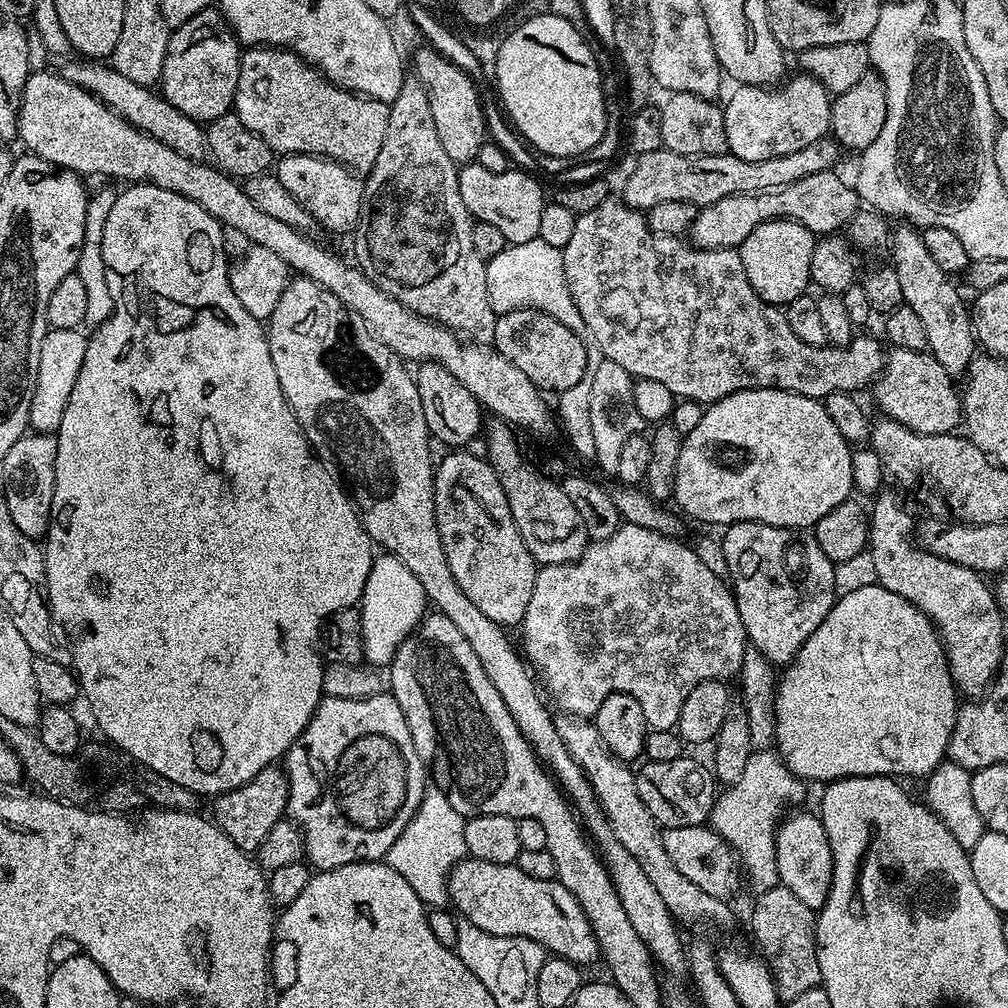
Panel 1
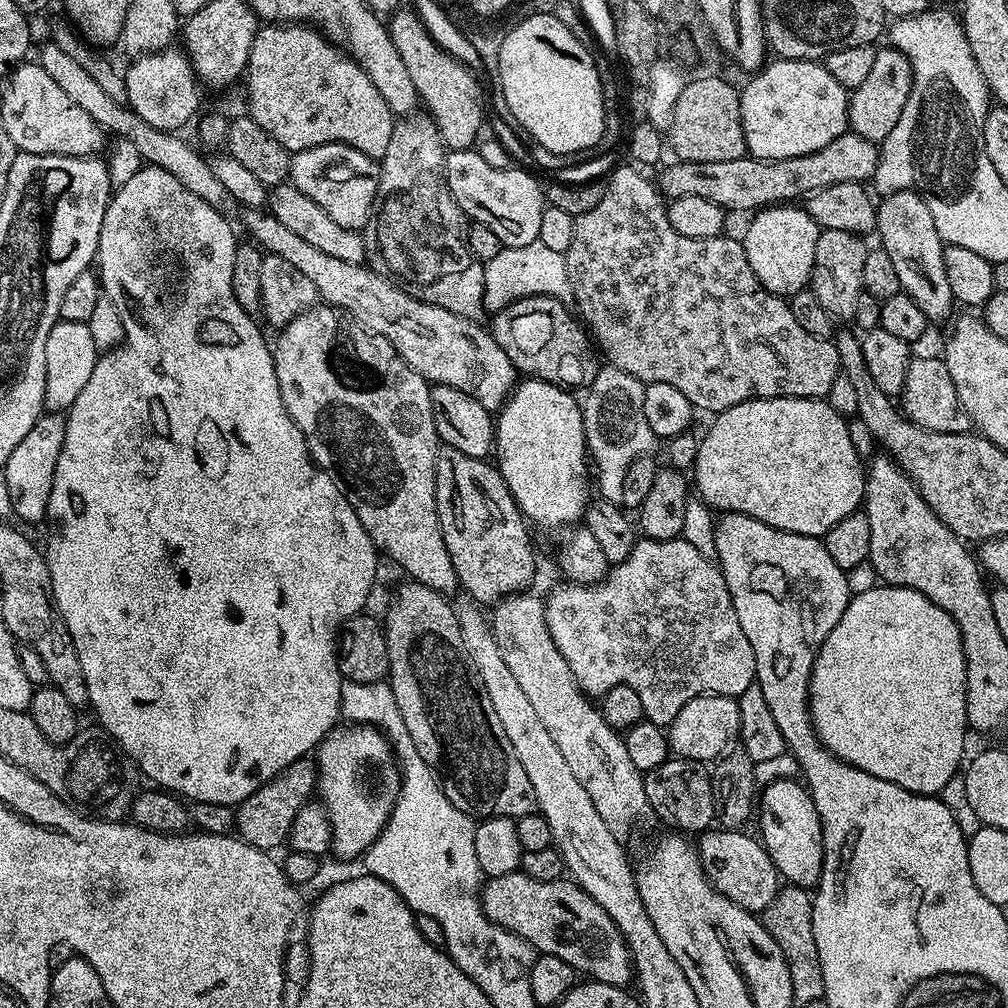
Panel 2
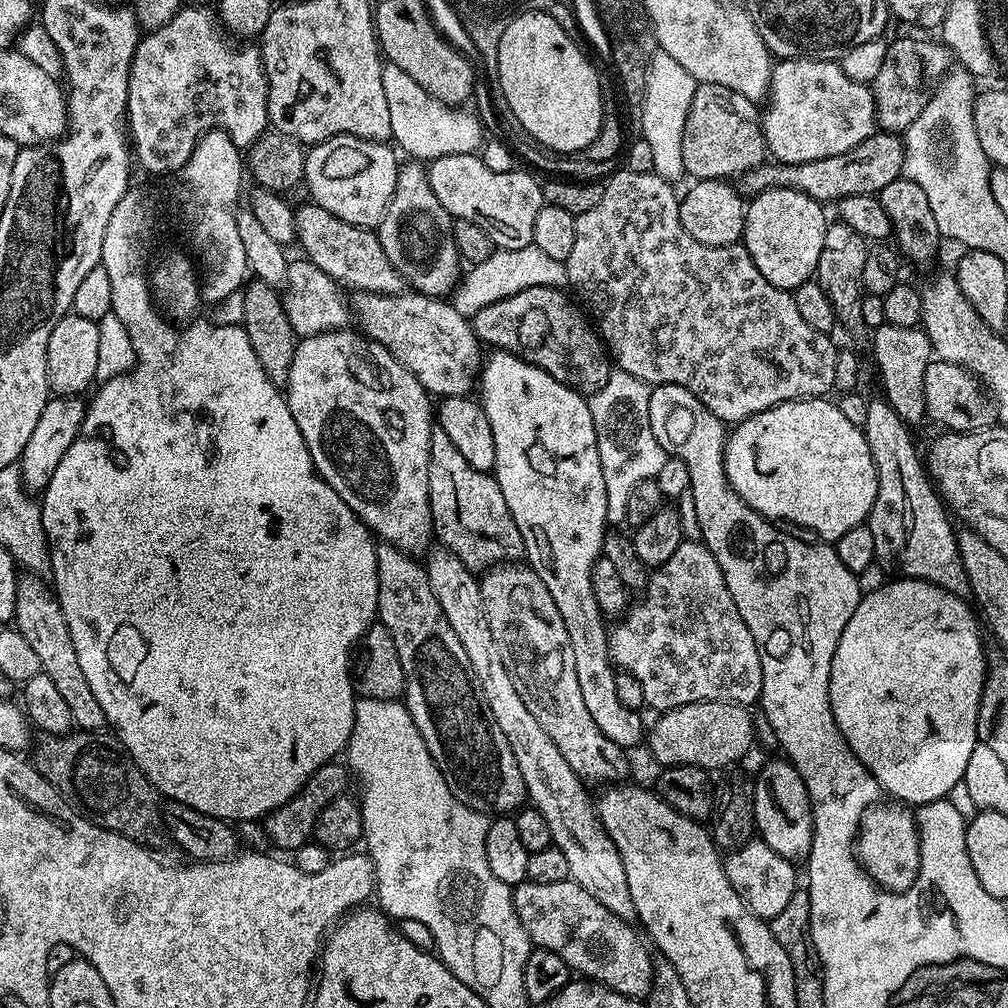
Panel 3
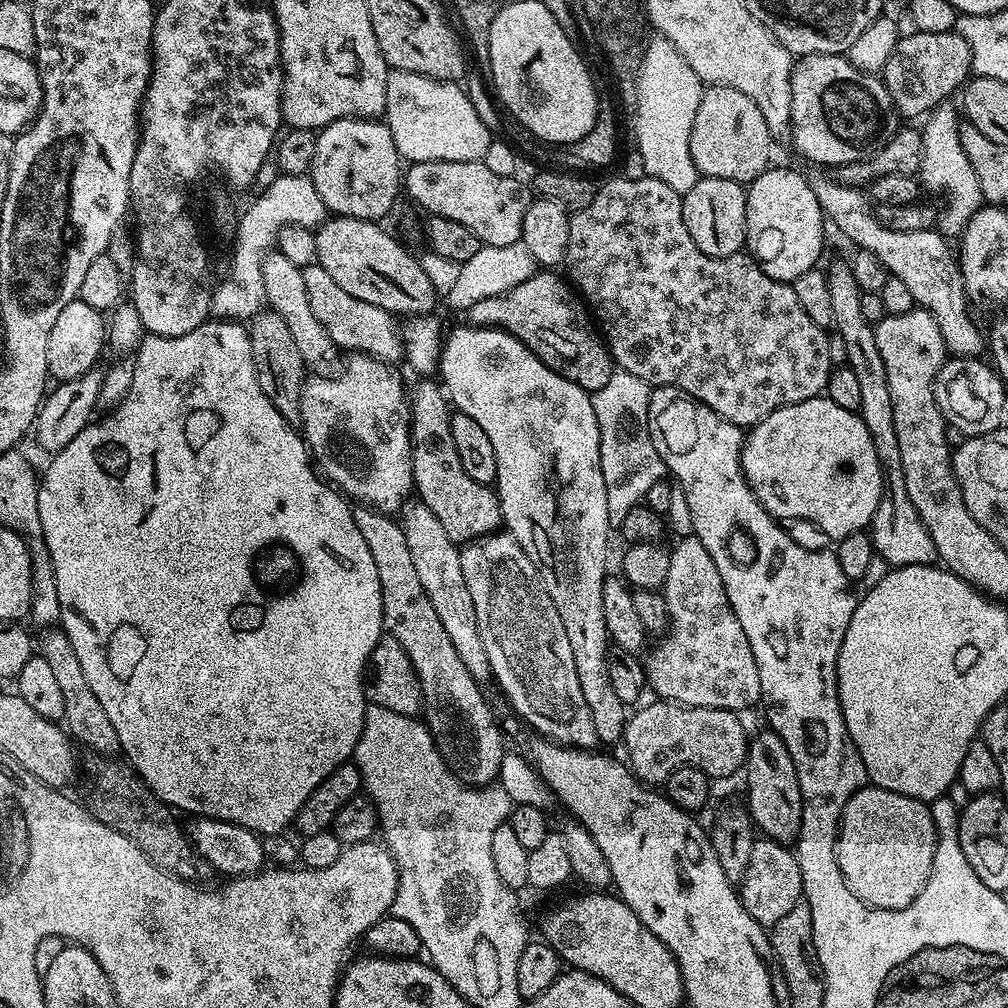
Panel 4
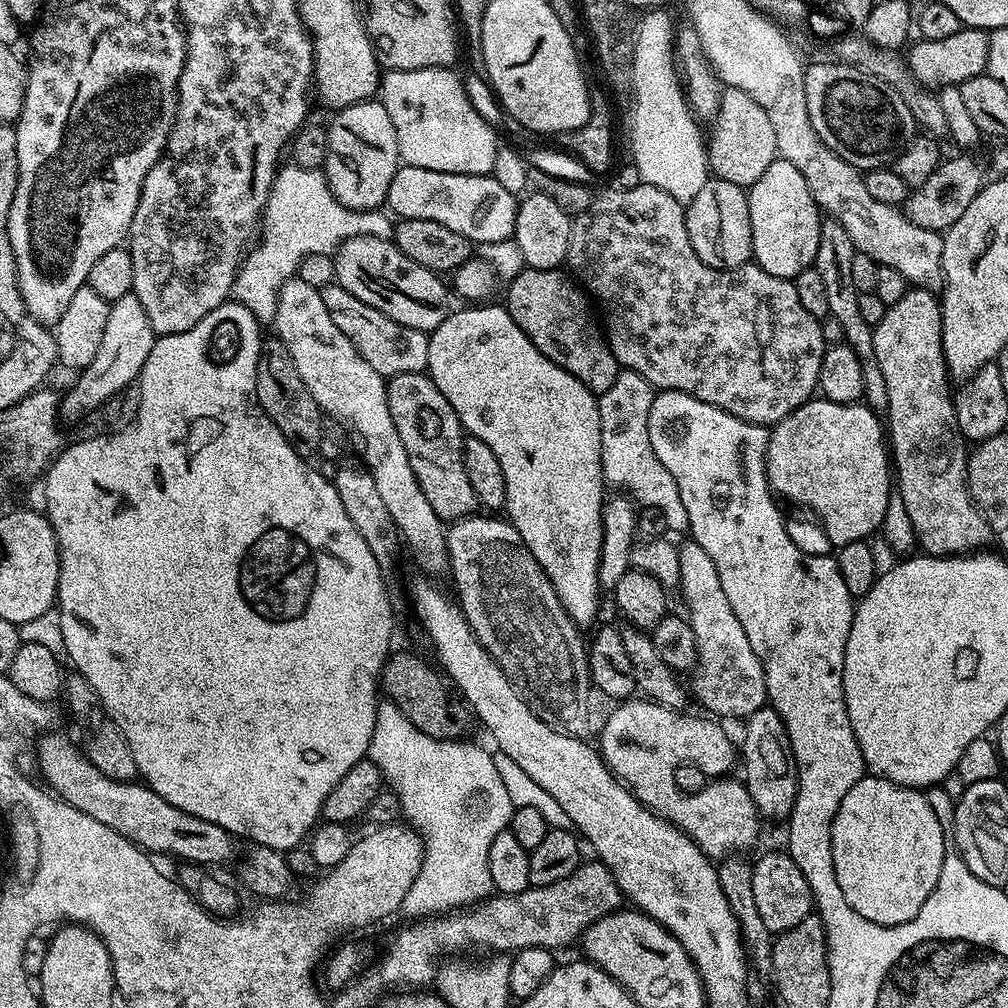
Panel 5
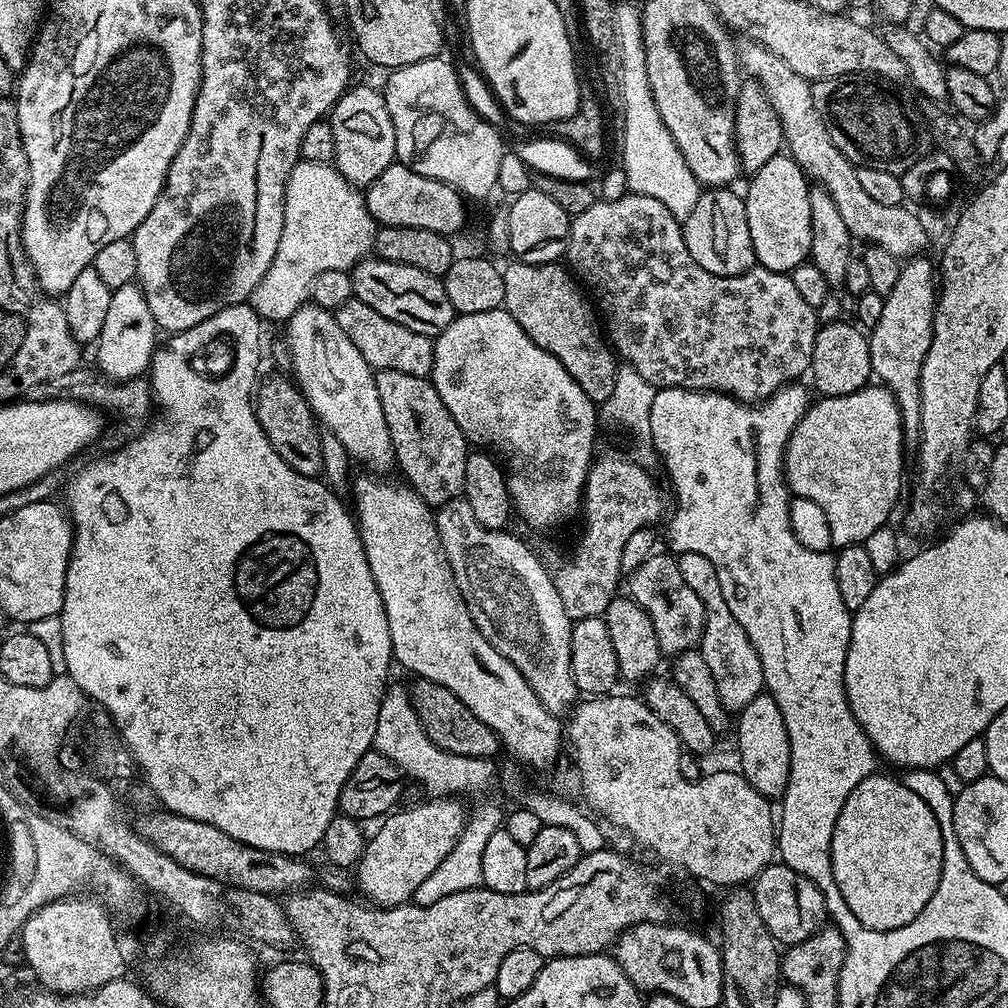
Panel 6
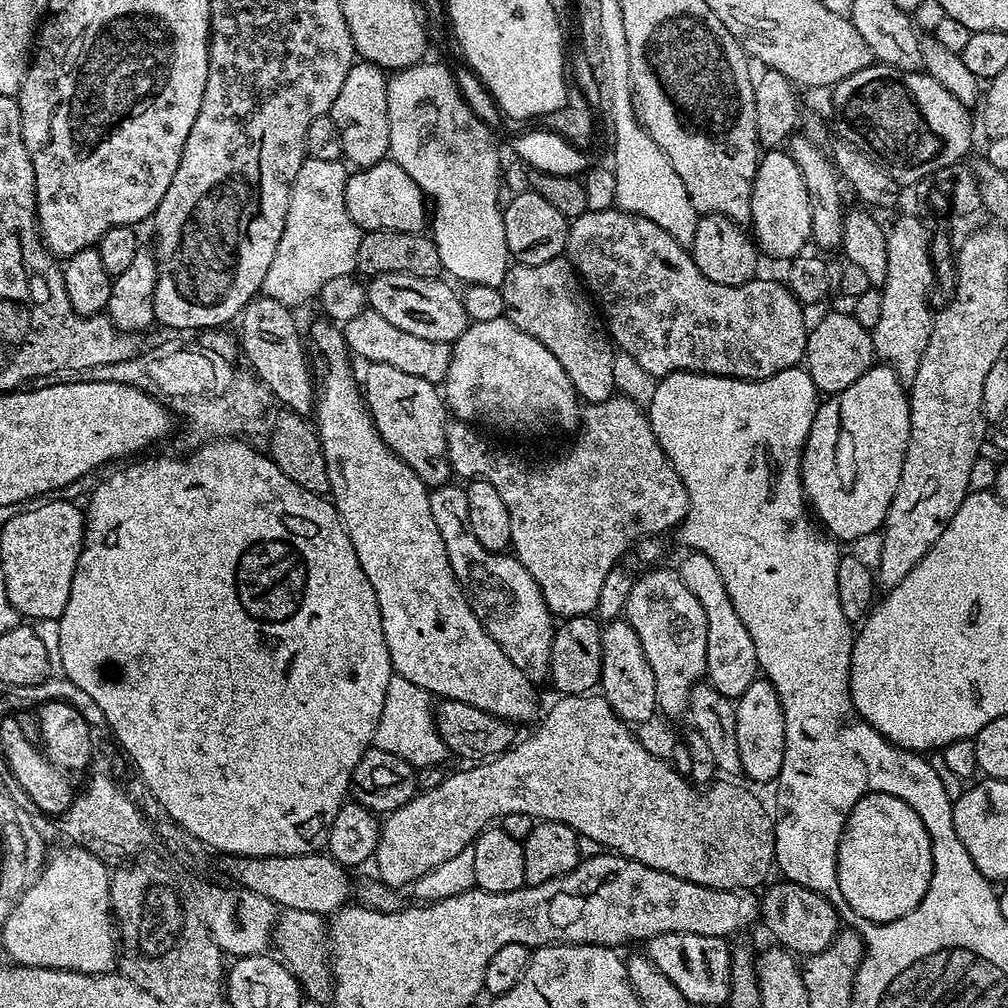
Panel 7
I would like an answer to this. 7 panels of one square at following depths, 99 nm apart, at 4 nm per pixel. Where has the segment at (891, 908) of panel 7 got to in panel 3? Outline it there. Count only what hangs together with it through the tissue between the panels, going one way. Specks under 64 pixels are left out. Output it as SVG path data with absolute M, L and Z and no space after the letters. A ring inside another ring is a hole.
M875 804L864 812L854 847L864 871L880 887L889 891L904 891L913 884L917 876L922 849L913 813L901 805L889 805Z

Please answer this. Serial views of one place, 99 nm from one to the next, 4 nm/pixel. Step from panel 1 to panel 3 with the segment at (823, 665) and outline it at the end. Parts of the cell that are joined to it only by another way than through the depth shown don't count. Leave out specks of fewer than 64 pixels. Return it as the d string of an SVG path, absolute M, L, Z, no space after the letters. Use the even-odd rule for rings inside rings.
M892 578L885 582L880 589L876 589L873 592L866 592L861 595L858 602L858 610L854 610L854 614L850 614L850 622L846 622L846 630L842 630L842 638L838 638L838 646L836 647L836 653L832 659L832 669L830 670L830 682L828 683L828 693L830 694L830 702L832 703L832 713L834 714L834 722L838 726L838 730L842 734L842 738L846 738L846 742L850 746L850 750L854 750L854 754L862 762L862 766L866 766L866 770L874 779L876 779L877 785L881 789L884 788L893 796L893 801L899 802L904 806L919 806L921 804L932 805L935 800L943 800L947 797L948 792L952 790L955 783L963 781L966 762L970 762L970 754L974 754L974 746L978 742L976 739L976 723L978 722L978 706L980 705L980 699L982 698L982 690L984 689L984 678L986 675L986 663L984 664L984 646L980 642L980 630L976 626L976 620L978 624L977 615L973 612L973 609L969 606L963 597L956 596L952 592L947 592L944 588L940 588L937 584L931 584L925 580L910 580L907 578Z

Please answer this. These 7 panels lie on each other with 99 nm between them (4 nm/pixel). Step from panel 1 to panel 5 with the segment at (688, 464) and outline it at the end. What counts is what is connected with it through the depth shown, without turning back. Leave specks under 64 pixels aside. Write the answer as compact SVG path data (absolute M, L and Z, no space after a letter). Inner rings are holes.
M813 398L798 406L798 410L779 420L769 431L764 474L768 476L768 487L781 501L801 504L820 519L833 546L868 540L884 521L888 499L894 494L894 472L890 467L886 428L881 417L864 402L839 404Z

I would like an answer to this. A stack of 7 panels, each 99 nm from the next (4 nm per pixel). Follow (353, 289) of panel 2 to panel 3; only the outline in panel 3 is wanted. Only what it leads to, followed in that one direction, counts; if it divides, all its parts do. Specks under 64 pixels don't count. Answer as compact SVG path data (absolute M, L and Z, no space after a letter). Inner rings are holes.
M356 290L351 293L351 296L350 312L354 317L354 320L357 320L357 322L361 324L359 327L362 329L363 335L367 337L369 341L380 344L397 360L398 363L401 364L402 367L406 370L410 370L410 374L414 374L414 378L418 378L418 382L421 386L423 386L433 397L443 398L445 396L466 396L477 387L478 377L482 371L482 355L480 356L482 342L476 337L476 332L472 328L469 317L458 314L458 310L454 310L454 306L447 299L421 296L420 293L411 290L401 290L396 292L393 296L385 296L383 292L360 292Z

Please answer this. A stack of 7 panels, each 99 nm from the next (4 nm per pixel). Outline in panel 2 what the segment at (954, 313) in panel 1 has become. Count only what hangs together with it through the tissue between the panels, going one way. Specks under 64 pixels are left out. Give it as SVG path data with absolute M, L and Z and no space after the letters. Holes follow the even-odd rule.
M894 191L887 193L877 205L876 211L876 234L880 236L879 245L886 250L886 254L897 271L901 291L906 292L917 303L922 312L926 314L931 323L945 322L953 315L952 308L956 303L953 298L953 291L950 290L950 282L946 277L945 266L945 244L934 225L934 218L930 215L930 208L918 193L914 191Z

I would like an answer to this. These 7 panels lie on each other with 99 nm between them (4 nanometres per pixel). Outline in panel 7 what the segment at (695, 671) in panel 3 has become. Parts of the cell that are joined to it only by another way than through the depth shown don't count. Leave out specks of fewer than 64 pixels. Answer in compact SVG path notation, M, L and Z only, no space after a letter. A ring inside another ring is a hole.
M704 552L687 553L678 571L682 582L690 586L694 598L702 602L706 610L706 662L707 679L723 696L738 698L750 686L750 682L758 679L758 665L756 663L756 647L746 630L742 626L742 618L738 618L738 610L730 602L730 594L726 594L726 586L722 582L722 574L718 574L718 566L706 558Z

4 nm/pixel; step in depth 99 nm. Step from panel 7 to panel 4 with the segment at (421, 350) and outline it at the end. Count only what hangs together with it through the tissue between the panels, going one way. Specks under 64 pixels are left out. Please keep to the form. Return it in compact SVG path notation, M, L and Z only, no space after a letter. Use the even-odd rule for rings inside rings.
M313 262L302 271L306 282L306 298L310 298L310 310L314 314L314 318L318 318L318 322L322 324L326 334L330 334L337 349L349 348L347 350L349 353L372 356L383 364L393 366L399 365L404 360L402 332L398 324L392 321L395 320L393 313L382 310L378 306L370 306L370 302L362 302L362 298L354 298L354 294L346 294L346 290L342 290L342 286L338 286L338 282L334 282L334 278L330 278L330 274L326 274L326 270L322 270L320 264Z

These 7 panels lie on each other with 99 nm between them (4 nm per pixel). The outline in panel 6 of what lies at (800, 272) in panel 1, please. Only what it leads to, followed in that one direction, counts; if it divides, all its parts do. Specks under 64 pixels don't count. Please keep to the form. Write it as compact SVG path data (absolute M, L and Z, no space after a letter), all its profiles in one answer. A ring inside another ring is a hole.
M787 154L770 158L766 166L751 173L748 192L743 193L746 206L746 222L750 226L750 242L754 242L754 254L759 267L790 274L799 264L809 259L810 250L810 181L795 160Z

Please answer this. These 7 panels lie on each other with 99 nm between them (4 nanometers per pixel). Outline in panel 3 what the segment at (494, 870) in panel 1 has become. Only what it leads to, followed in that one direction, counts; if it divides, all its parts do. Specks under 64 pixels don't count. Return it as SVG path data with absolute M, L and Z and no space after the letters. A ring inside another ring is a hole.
M569 878L562 882L536 884L527 879L513 887L512 901L535 947L558 954L573 973L604 984L618 994L635 1000L647 997L652 989L654 963L653 955L648 954L649 945L629 921L618 918L618 914L610 914L598 898L586 894L575 880Z

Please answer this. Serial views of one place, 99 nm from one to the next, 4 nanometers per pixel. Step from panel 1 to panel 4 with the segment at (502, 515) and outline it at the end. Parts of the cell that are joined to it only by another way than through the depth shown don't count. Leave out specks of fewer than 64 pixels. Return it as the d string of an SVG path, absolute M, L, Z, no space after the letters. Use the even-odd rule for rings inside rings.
M432 378L417 380L420 381L410 388L412 483L415 495L431 510L434 518L442 522L442 530L450 534L457 546L478 540L481 536L491 536L502 524L500 497L489 485L474 482L474 478L462 470L462 461L458 459L458 450L450 435L453 409L443 387Z

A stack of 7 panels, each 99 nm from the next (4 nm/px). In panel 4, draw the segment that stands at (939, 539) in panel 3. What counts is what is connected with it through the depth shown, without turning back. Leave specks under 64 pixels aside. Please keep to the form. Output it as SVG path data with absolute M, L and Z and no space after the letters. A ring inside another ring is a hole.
M847 259L836 260L827 265L826 275L830 286L830 306L834 310L834 331L842 334L848 359L846 367L854 370L856 381L860 384L862 406L858 415L866 422L874 450L884 469L884 493L878 502L878 510L870 525L870 535L875 555L882 557L892 568L905 568L919 564L935 565L938 557L936 547L922 522L910 494L906 494L906 478L902 474L902 454L898 454L898 434L894 434L894 406L890 398L890 382L886 382L886 362L878 354L876 329L862 314L860 287L854 282L852 265Z

